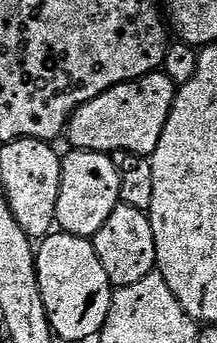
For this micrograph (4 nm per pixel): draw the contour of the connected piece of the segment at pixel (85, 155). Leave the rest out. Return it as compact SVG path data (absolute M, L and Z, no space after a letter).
M76 148L62 156L60 198L56 198L55 225L73 236L92 238L108 222L112 210L120 203L118 160L108 152Z

